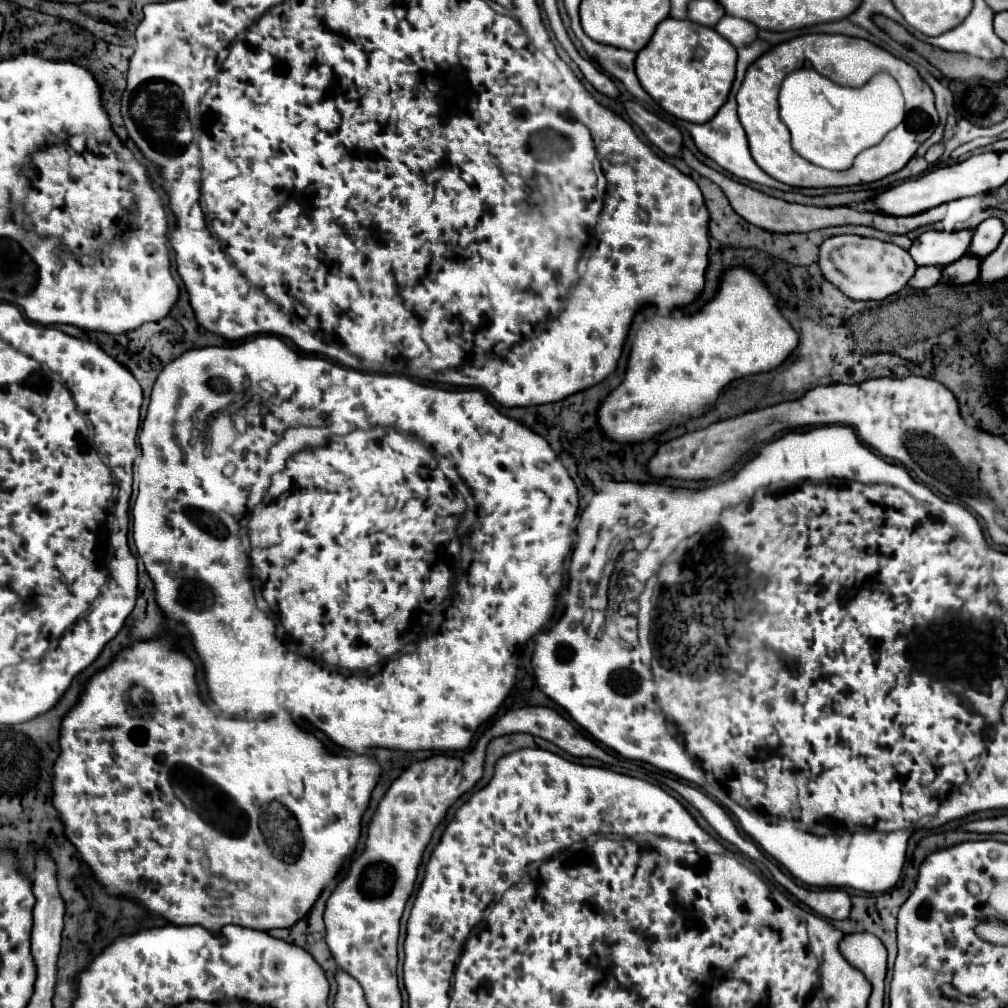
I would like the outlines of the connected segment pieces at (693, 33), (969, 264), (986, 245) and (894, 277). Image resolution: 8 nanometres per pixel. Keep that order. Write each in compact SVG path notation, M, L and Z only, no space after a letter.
M663 19L651 41L637 53L635 71L647 93L671 115L691 121L707 123L725 103L731 83L735 79L737 49L719 37L715 29L695 25L687 19Z
M967 253L959 261L953 261L951 265L947 265L943 269L943 279L941 281L953 283L953 285L971 283L979 277L979 267L981 267L981 259Z
M999 217L985 219L975 229L975 237L973 237L969 253L979 253L979 257L987 257L989 253L993 253L997 249L997 245L1001 243L1005 231L1007 231L1007 227Z
M839 235L827 239L821 245L819 265L827 281L839 285L839 289L855 301L881 301L901 291L917 271L917 265L907 249L859 235Z

